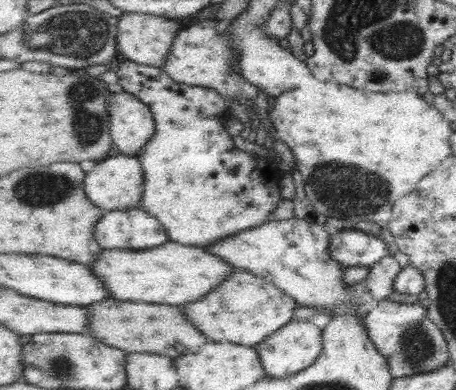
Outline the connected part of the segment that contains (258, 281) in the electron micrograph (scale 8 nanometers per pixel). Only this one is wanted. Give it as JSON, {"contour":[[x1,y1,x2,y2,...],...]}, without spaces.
{"contour":[[237,268,229,280,201,300,183,305,183,309,195,327,211,340,255,347,293,320,297,304,294,297,277,288,269,279]]}

